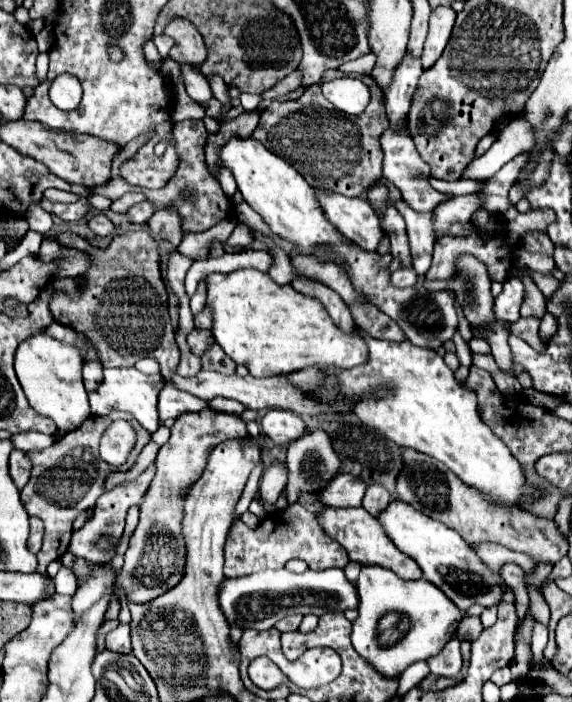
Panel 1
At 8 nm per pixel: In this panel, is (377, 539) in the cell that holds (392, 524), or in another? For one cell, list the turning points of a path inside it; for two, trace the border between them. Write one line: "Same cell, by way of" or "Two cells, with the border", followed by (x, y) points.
Two cells, with the border (375, 516), (380, 527), (390, 538), (390, 541), (393, 541), (402, 553), (405, 553), (409, 558), (414, 559), (418, 563), (422, 570), (423, 578)

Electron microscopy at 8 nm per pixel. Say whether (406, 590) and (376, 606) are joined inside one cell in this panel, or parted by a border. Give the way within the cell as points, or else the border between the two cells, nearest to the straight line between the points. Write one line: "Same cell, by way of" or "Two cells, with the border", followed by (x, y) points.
Same cell, by way of (389, 593)

